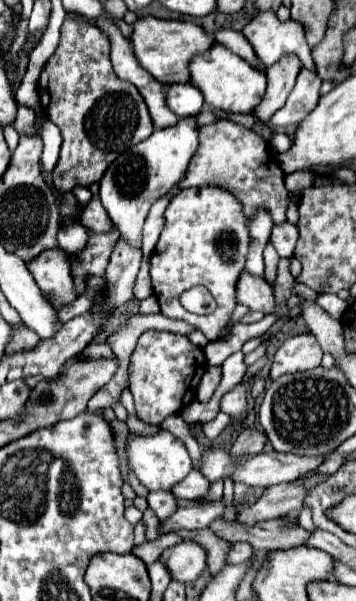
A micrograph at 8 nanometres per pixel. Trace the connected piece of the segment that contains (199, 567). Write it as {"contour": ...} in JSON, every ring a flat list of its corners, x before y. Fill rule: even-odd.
{"contour":[[183,540,161,554,161,562,177,582,193,582,207,570,207,550,195,540]]}

